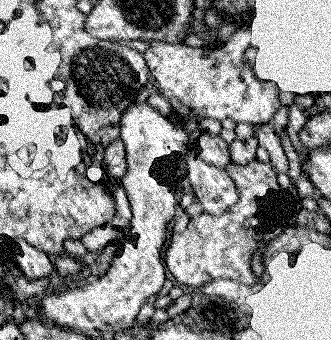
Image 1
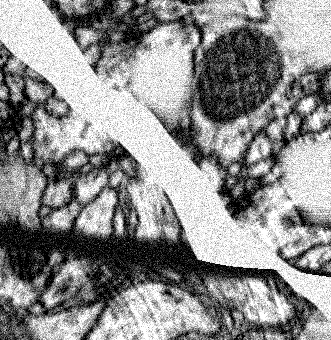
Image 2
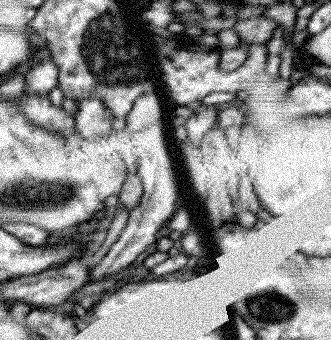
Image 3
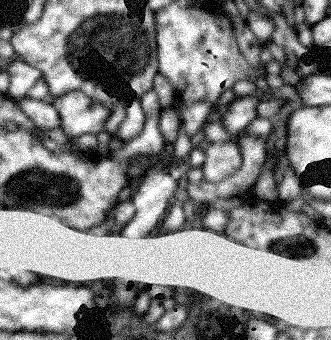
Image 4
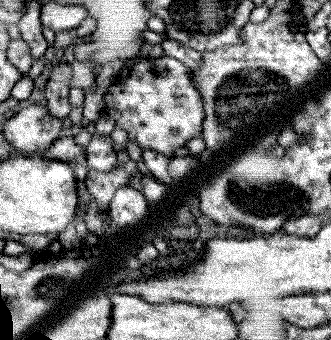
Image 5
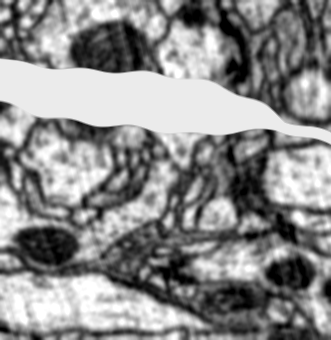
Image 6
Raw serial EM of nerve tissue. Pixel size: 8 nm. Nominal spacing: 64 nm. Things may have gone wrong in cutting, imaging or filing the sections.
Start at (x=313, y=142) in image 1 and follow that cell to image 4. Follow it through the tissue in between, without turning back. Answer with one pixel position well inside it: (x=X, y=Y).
(x=317, y=89)

